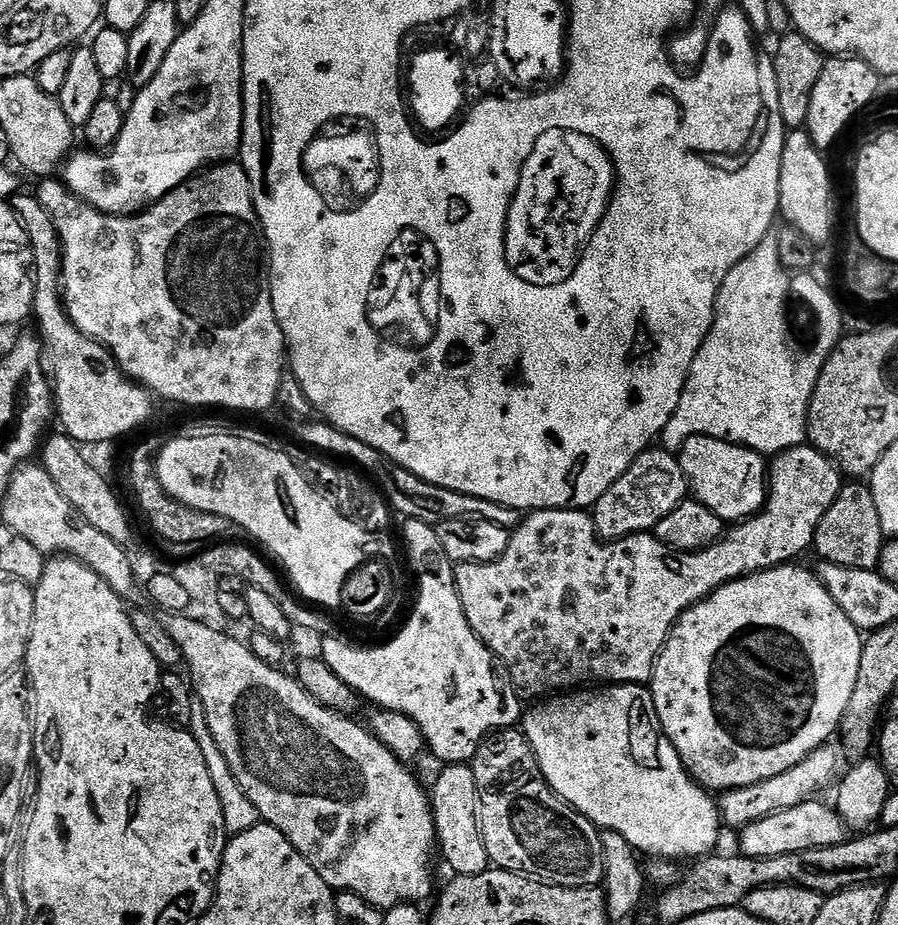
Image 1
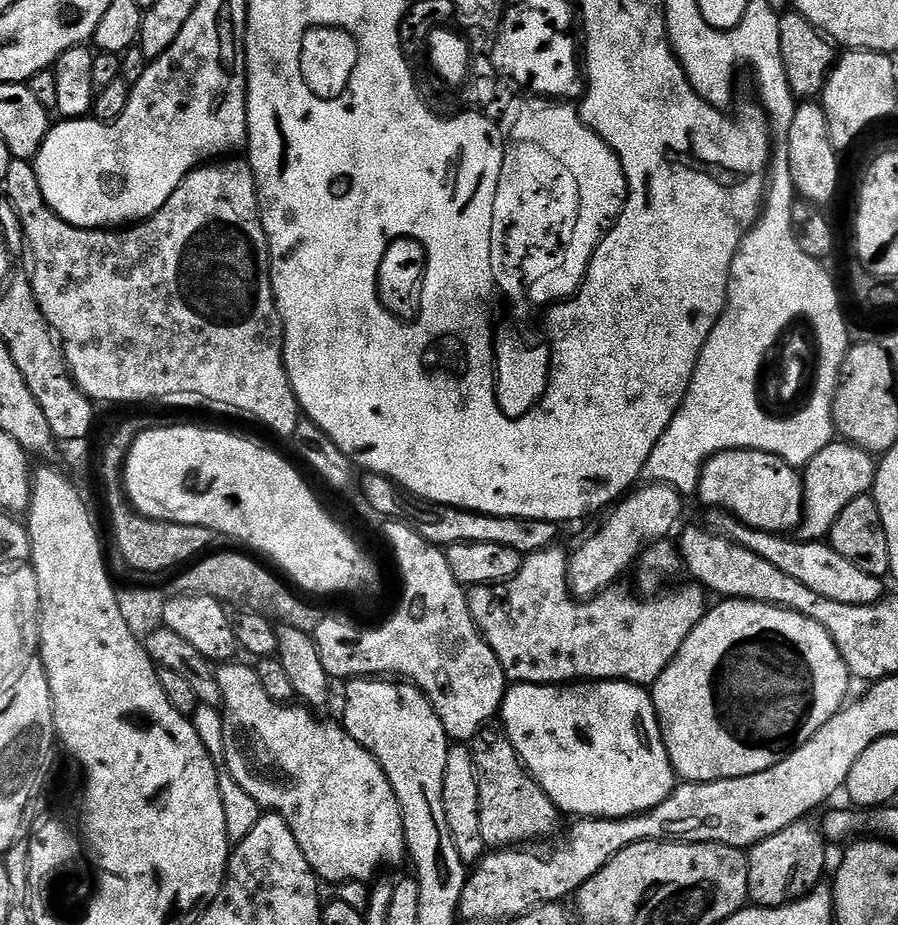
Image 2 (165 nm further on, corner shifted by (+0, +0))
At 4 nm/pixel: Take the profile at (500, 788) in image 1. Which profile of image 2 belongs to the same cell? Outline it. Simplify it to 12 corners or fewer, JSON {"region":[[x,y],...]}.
{"region":[[510,738],[470,741],[482,838],[543,841],[562,819]]}

